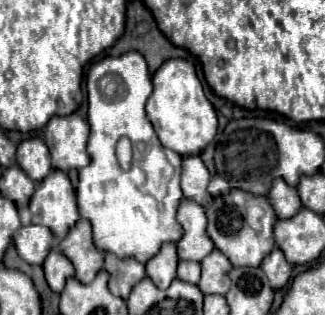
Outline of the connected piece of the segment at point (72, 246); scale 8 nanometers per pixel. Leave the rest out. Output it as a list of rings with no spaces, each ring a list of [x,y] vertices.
[[[80,219],[70,229],[70,233],[58,243],[58,251],[68,255],[76,269],[74,277],[80,283],[90,283],[104,265],[104,253],[98,251],[92,243],[92,225],[88,219]]]

